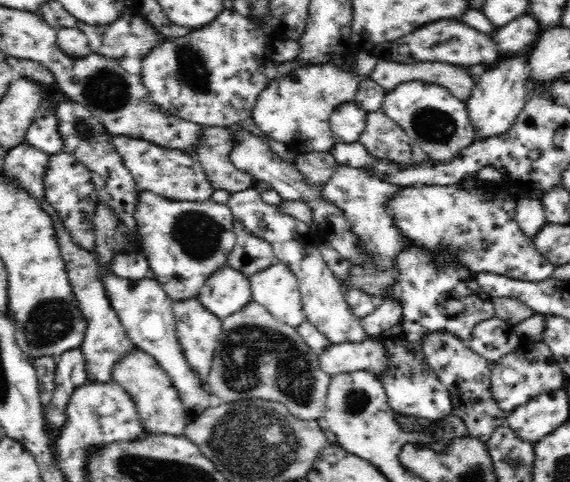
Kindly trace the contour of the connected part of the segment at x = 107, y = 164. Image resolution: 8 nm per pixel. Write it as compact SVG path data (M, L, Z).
M61 101L61 103L53 105L53 114L57 118L57 130L63 141L63 151L75 156L79 163L89 168L99 198L117 213L120 221L125 223L134 235L135 218L133 218L133 214L135 214L139 189L131 172L125 167L121 154L113 146L115 136L107 132L107 128L96 115L93 115L93 112L77 101Z

